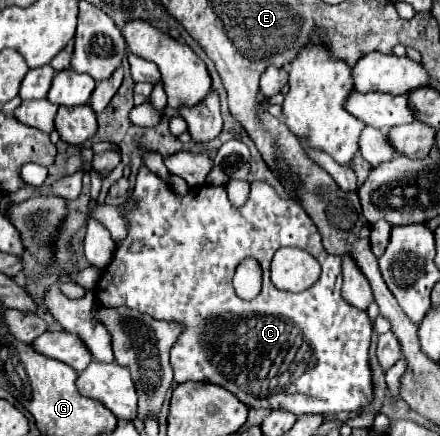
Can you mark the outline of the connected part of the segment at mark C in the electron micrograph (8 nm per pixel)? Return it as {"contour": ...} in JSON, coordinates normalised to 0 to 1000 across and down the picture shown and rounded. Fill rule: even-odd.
{"contour":[[[332,381],[318,385],[314,408],[309,408],[309,431],[295,445],[295,454],[277,468],[286,477],[286,500],[291,500],[291,546],[268,560],[255,601],[245,606],[245,615],[236,619],[227,651],[218,656],[218,683],[227,688],[227,697],[236,702],[286,702],[300,711],[318,711],[332,716],[359,734],[377,734],[377,739],[409,739],[418,743],[418,761],[414,771],[400,780],[400,789],[386,803],[386,833],[395,851],[395,872],[423,876],[423,872],[445,872],[445,876],[482,876],[495,885],[509,885],[514,894],[523,894],[527,904],[536,904],[536,913],[545,922],[555,922],[559,931],[577,931],[577,936],[655,936],[655,945],[668,945],[673,954],[682,950],[764,950],[764,945],[809,945],[818,936],[827,936],[832,927],[845,922],[845,844],[836,830],[836,798],[841,798],[841,775],[845,775],[845,739],[836,729],[836,720],[827,711],[814,711],[805,702],[795,702],[791,693],[782,693],[777,683],[777,592],[745,583],[741,569],[732,564],[732,541],[718,523],[718,514],[709,509],[709,500],[691,486],[691,477],[682,468],[673,468],[659,454],[636,454],[623,431],[609,417],[573,417],[568,422],[568,454],[559,463],[555,477],[527,477],[527,468],[518,463],[514,450],[514,431],[509,427],[459,427],[445,436],[432,436],[423,450],[409,450],[400,440],[386,436],[386,427],[364,413],[350,394],[341,394]],[[305,555],[323,555],[323,573],[318,578],[295,578],[295,564]],[[636,564],[677,564],[686,573],[700,573],[732,610],[732,628],[718,647],[718,656],[682,670],[682,674],[664,674],[664,670],[641,670],[632,661],[623,661],[623,651],[614,647],[614,596],[623,587],[623,578]],[[555,592],[577,592],[591,615],[595,615],[595,670],[582,688],[545,688],[527,661],[527,633],[532,633],[532,615],[545,606],[545,596]]]}

